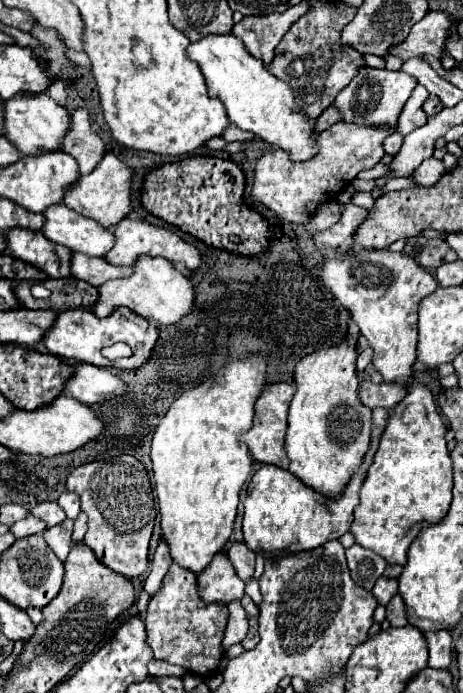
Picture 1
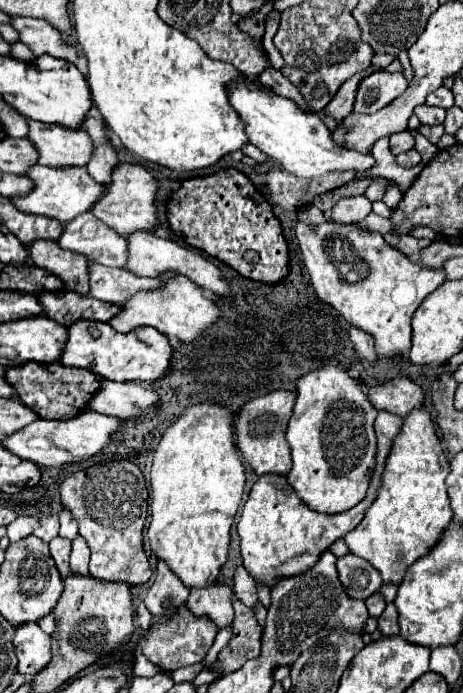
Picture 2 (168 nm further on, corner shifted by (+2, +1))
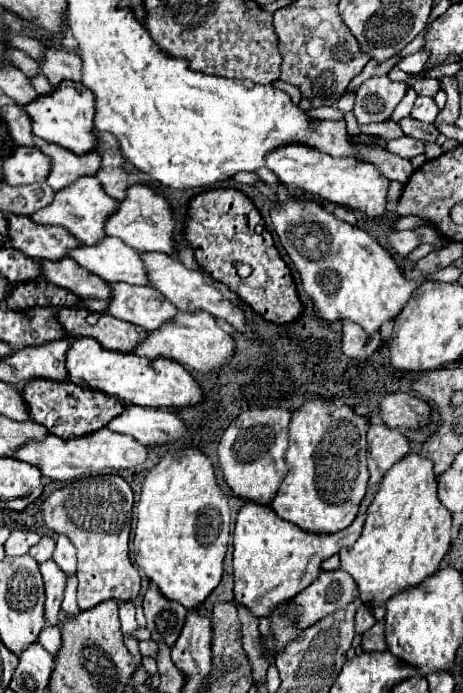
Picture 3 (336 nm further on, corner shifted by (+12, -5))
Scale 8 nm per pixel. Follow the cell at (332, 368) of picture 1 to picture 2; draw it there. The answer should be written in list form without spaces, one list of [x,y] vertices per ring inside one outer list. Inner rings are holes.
[[[326,366],[326,370],[314,370],[314,374],[306,374],[306,378],[296,384],[296,404],[294,414],[288,422],[286,440],[292,448],[292,470],[286,476],[288,484],[294,488],[298,498],[312,510],[324,514],[340,514],[354,508],[364,500],[370,474],[376,466],[376,434],[374,434],[374,418],[378,410],[368,402],[358,382],[352,380],[344,370],[336,366]]]

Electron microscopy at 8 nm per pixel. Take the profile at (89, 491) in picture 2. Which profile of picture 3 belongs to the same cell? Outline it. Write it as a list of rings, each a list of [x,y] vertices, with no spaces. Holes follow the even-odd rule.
[[[118,474],[74,480],[54,490],[42,504],[42,516],[52,532],[66,534],[78,550],[78,606],[88,610],[108,598],[134,600],[140,592],[140,572],[128,556],[132,488]]]

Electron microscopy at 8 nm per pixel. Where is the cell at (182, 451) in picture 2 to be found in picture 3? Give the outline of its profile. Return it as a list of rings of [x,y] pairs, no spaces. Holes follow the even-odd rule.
[[[194,446],[164,454],[160,462],[152,470],[148,470],[142,482],[142,496],[136,506],[136,532],[134,532],[136,564],[160,588],[160,592],[166,598],[176,600],[186,608],[194,608],[200,602],[204,602],[206,596],[220,584],[228,536],[230,536],[230,506],[226,494],[218,486],[212,460]]]

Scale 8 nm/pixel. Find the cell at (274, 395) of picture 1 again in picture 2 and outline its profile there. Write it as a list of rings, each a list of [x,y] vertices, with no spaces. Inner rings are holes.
[[[276,390],[266,396],[254,398],[242,406],[238,418],[236,418],[236,446],[240,448],[244,460],[252,466],[252,470],[262,474],[280,474],[286,476],[292,470],[292,458],[290,458],[290,446],[284,438],[288,420],[292,416],[292,406],[296,402],[296,396],[288,390]]]

